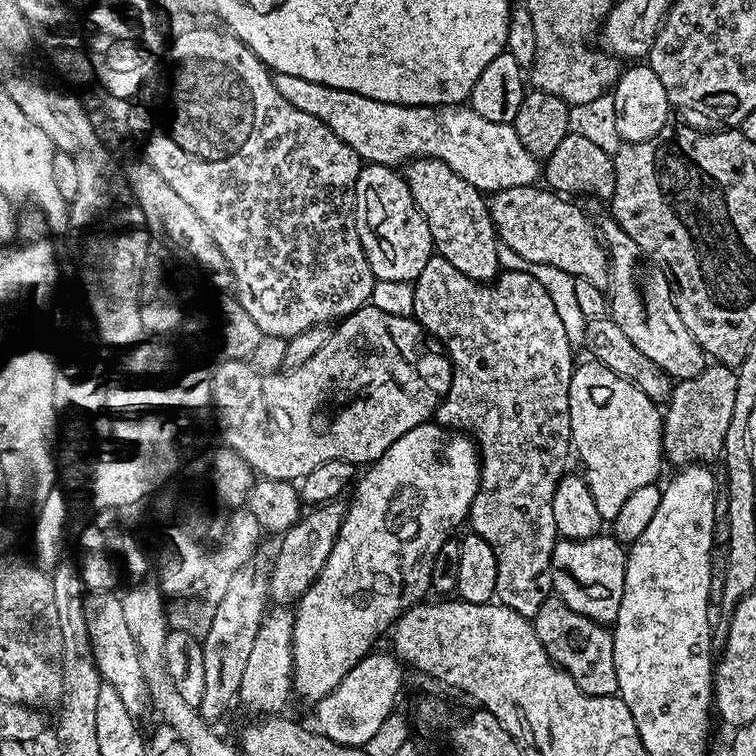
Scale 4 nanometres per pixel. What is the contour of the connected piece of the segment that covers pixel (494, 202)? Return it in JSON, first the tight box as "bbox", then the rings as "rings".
{"bbox":[488,186,610,289],"rings":[[[536,186],[503,188],[491,197],[488,213],[492,216],[492,224],[501,245],[514,250],[514,254],[518,254],[528,265],[549,264],[574,278],[586,278],[586,282],[594,282],[594,286],[607,289],[610,284],[610,256],[594,224],[588,221],[587,214],[578,205],[571,204],[571,199],[551,190],[539,192],[538,189]]]}

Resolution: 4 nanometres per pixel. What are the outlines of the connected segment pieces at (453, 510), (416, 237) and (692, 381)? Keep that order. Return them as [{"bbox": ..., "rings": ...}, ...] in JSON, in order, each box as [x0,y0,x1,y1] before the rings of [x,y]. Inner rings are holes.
[{"bbox":[292,422,480,702],"rings":[[[435,422],[420,424],[402,434],[365,472],[368,473],[361,480],[359,477],[351,489],[348,512],[326,566],[322,566],[322,574],[294,605],[292,686],[296,696],[305,696],[309,702],[318,701],[337,688],[342,678],[350,674],[352,665],[377,647],[376,639],[383,632],[385,635],[406,609],[429,595],[434,554],[455,533],[452,531],[468,520],[468,511],[480,491],[480,458],[475,443],[465,433],[449,431]]]},{"bbox":[356,163,434,282],"rings":[[[365,163],[361,167],[356,183],[356,229],[376,280],[415,282],[422,266],[432,259],[434,245],[430,226],[426,226],[426,218],[422,218],[410,194],[407,179],[396,172],[386,164]]]},{"bbox":[662,362,738,466],"rings":[[[715,362],[709,363],[703,370],[702,374],[698,374],[694,378],[686,378],[685,380],[675,381],[672,389],[672,396],[668,400],[666,407],[662,412],[662,423],[664,426],[664,459],[670,465],[676,464],[675,466],[687,466],[689,464],[703,464],[707,465],[708,460],[712,460],[721,455],[724,451],[724,439],[726,438],[726,430],[730,427],[730,418],[734,415],[734,398],[738,391],[738,378],[736,377],[736,369],[727,368],[724,364],[717,364]]]}]

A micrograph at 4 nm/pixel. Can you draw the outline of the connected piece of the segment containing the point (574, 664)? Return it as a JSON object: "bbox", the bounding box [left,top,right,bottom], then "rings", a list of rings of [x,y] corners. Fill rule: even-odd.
{"bbox":[532,598,618,696],"rings":[[[558,598],[542,602],[532,620],[538,634],[538,642],[558,667],[574,678],[574,682],[591,696],[615,696],[618,674],[614,670],[614,642],[611,631],[605,625],[594,622],[566,606]]]}

